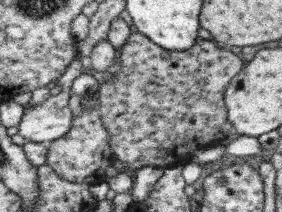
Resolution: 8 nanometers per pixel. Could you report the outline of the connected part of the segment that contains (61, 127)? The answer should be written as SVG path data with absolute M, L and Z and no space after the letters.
M78 59L72 60L66 72L57 80L62 87L58 95L52 95L44 102L28 107L23 111L18 123L19 134L25 142L50 144L64 136L72 126L72 111L68 107L70 90L74 78L82 74L82 63Z

